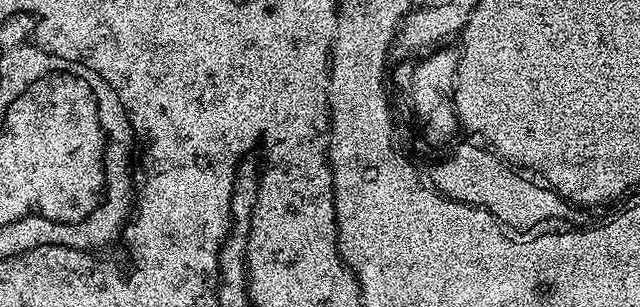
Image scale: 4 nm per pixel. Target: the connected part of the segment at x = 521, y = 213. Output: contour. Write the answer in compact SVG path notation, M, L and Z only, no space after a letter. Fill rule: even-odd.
M472 143L456 145L452 152L440 160L439 166L431 169L428 176L431 186L441 190L446 189L448 193L468 201L486 203L502 219L506 219L510 225L516 225L516 227L528 227L540 221L542 217L556 215L556 193L551 187L541 185L529 178L527 174L513 169L487 146Z

